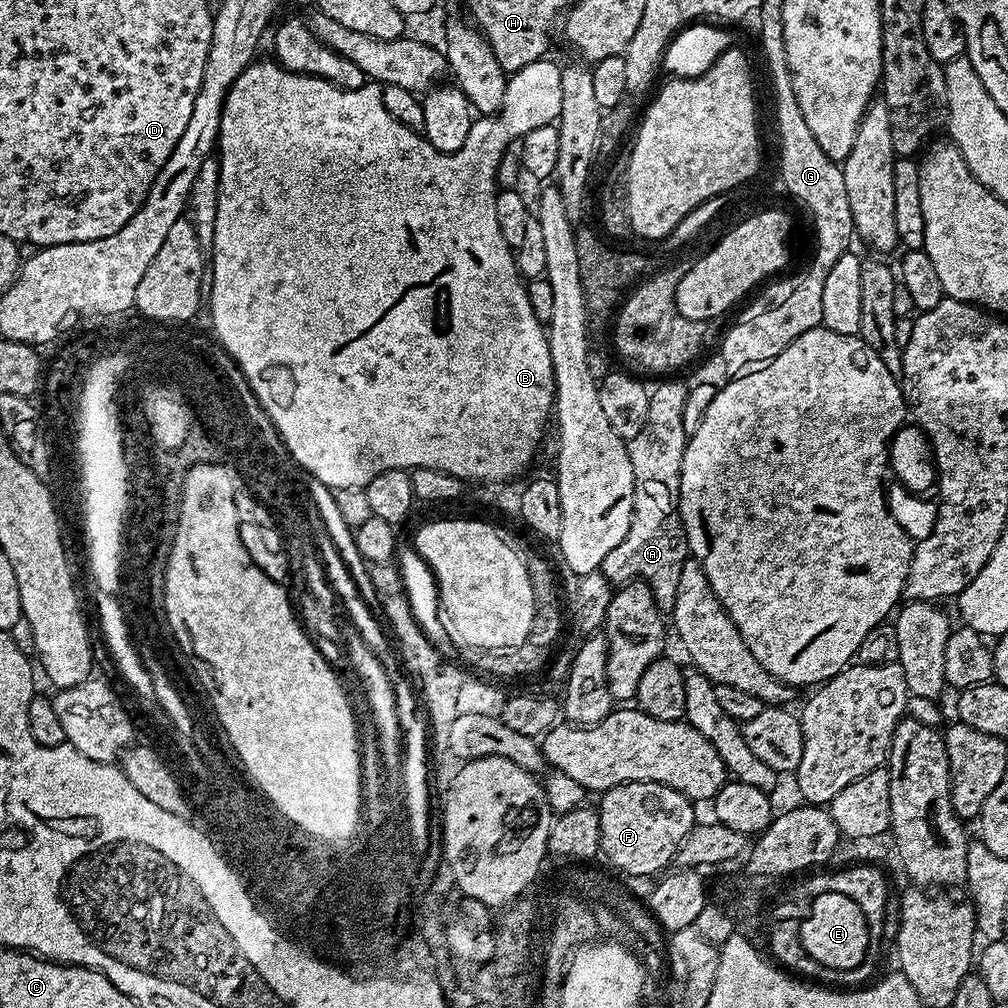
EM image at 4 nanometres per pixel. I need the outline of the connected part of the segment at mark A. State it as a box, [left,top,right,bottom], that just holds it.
[598,380,690,614]

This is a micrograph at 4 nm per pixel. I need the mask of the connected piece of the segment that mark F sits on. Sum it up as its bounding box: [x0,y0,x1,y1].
[599,780,698,877]

